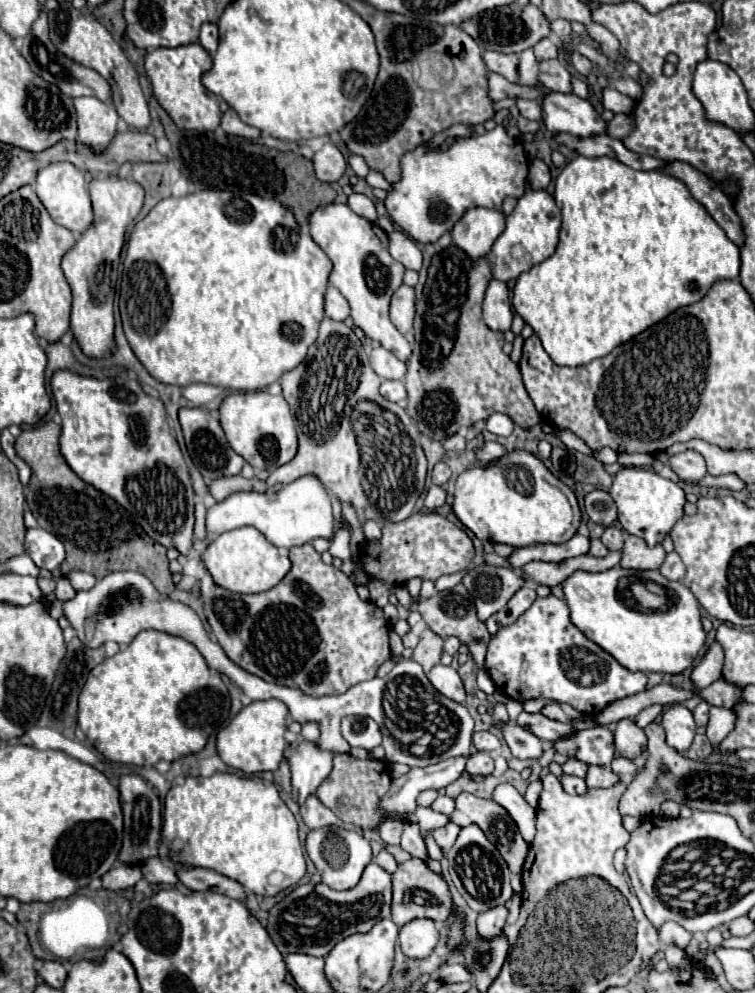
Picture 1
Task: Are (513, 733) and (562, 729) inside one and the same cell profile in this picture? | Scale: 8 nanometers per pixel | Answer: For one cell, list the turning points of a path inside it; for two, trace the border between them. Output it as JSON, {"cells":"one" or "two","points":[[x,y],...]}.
{"cells":"two","points":[[516,720],[518,725],[524,727],[525,729],[529,729],[533,734],[536,734],[539,740],[543,740],[545,743]]}

